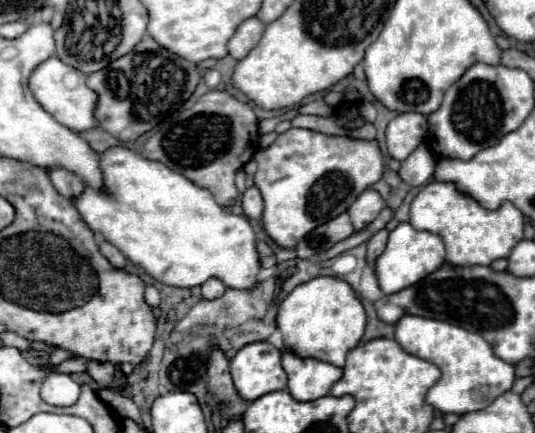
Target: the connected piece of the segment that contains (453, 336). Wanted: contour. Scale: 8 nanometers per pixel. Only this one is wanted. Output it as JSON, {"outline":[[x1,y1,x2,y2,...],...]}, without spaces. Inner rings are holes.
{"outline":[[406,314,396,322,396,342,406,352,428,360,442,370,440,380,428,390,426,402,444,414,468,414,482,410,490,406,498,396,506,394,516,378,514,366,498,360,498,356,492,352,492,346,482,340,482,336,466,332,464,328,444,320]]}

